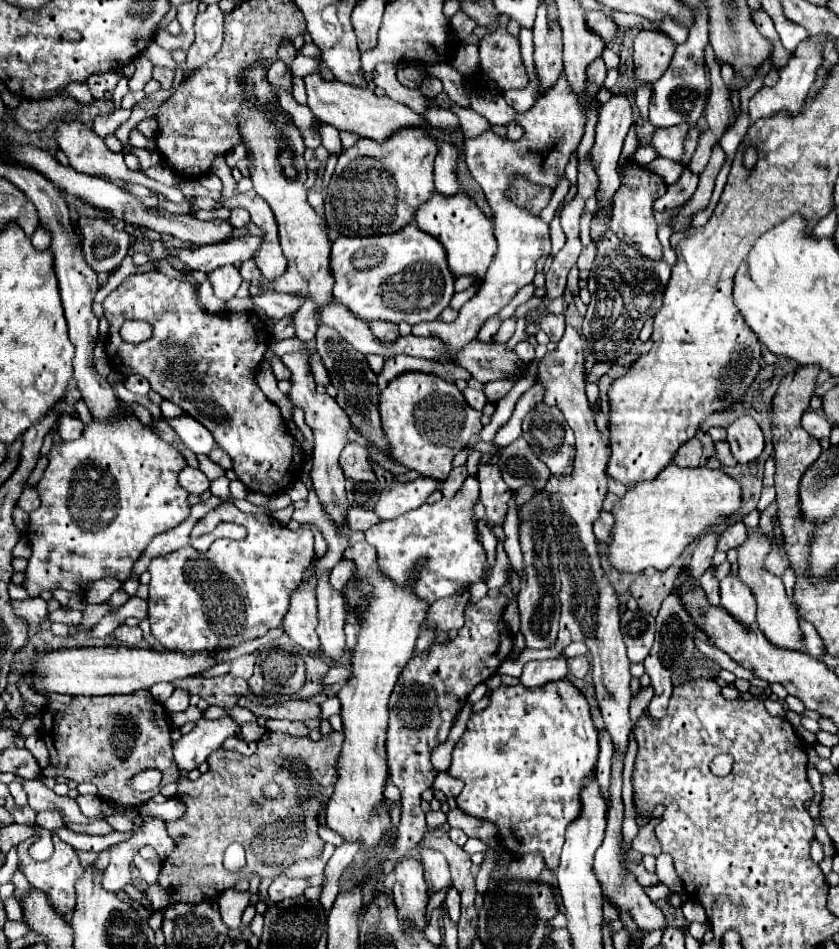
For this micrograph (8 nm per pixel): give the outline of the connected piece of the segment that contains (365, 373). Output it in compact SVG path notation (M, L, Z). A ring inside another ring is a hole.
M319 326L315 348L323 358L323 364L327 364L327 370L331 372L331 384L339 390L337 402L341 408L351 416L353 428L359 428L365 438L369 438L377 448L387 450L387 440L383 440L383 430L379 426L379 410L377 410L377 376L371 372L371 368L365 362L365 354L355 352L355 348L347 346L339 334L333 328Z

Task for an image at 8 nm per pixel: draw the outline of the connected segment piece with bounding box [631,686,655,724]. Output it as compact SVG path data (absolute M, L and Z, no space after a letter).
M641 686L639 692L633 696L633 700L631 700L631 718L633 718L633 724L647 710L647 706L649 706L649 702L651 702L653 696L655 694L653 694L651 686Z

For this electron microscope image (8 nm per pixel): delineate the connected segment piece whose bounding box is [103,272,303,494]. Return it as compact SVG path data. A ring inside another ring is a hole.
M161 272L131 274L117 286L105 300L105 318L109 322L109 338L105 340L107 362L113 372L121 376L143 376L149 380L151 390L165 400L177 404L185 414L201 422L215 438L215 442L233 458L237 478L255 492L275 494L285 490L297 476L303 462L303 450L297 440L283 426L279 408L261 392L255 382L257 366L263 362L269 348L269 328L253 312L227 312L227 316L207 314L195 300L189 282L173 280ZM125 320L143 320L153 328L153 336L141 344L129 344L121 338L119 330Z

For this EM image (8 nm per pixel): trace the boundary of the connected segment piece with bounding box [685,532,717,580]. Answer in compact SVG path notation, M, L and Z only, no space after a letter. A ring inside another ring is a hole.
M707 532L699 540L699 544L697 544L689 564L687 564L687 570L685 570L687 576L691 576L695 580L701 580L705 570L711 566L711 560L713 560L713 554L715 554L715 544L717 544L717 534L715 532Z

